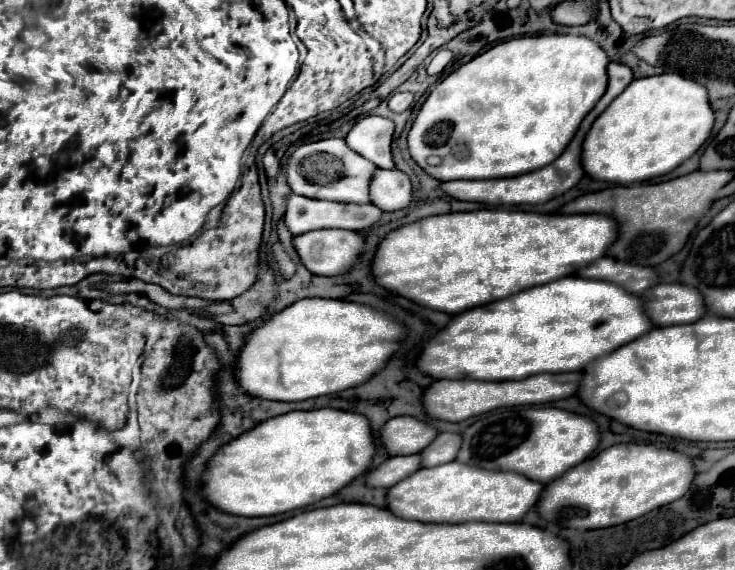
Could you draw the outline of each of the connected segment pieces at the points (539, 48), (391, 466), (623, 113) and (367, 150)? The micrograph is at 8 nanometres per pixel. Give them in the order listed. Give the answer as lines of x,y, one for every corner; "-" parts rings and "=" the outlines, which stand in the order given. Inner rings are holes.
527,36
527,38
515,38
515,40
507,40
507,42
499,42
493,48
489,48
487,52
475,56
473,60
469,60
467,64
461,64
459,68
455,68
449,76
443,78
443,82
439,82
433,92
429,94
429,98
425,100
425,104
419,108
419,114
407,134
407,148
411,158
415,160
417,166
421,166
431,178
439,180
439,182
447,182
447,180
487,180
487,178
505,178
505,176
519,176
521,172
533,172
537,168
543,168
545,164
551,164
569,144
569,140
573,138
577,126
581,124
581,120
585,118
585,114
595,106
595,102
605,94
607,88
607,64
609,58
607,54
599,48
599,44
595,44
593,40
585,38
585,36
-
427,156
439,156
441,164
439,166
429,166
427,164
=
393,456
375,470
371,470
365,478
365,484
371,488
389,488
401,482
405,476
417,472
417,468
421,468
419,456
=
679,74
633,80
593,122
583,140
581,166
595,180
633,184
663,176
693,156
709,138
715,116
705,88
=
365,116
347,134
351,150
373,162
377,168
395,168
391,160
391,138
395,124
389,118

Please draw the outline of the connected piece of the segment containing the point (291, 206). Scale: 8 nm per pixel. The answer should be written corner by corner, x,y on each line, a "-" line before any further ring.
291,194
285,202
285,226
289,232
299,234
299,232
311,232
311,230
321,230
321,228
343,228
343,230
369,230
373,228
381,218
381,210
373,204
343,204
343,202
329,202
329,200
315,200
299,194

